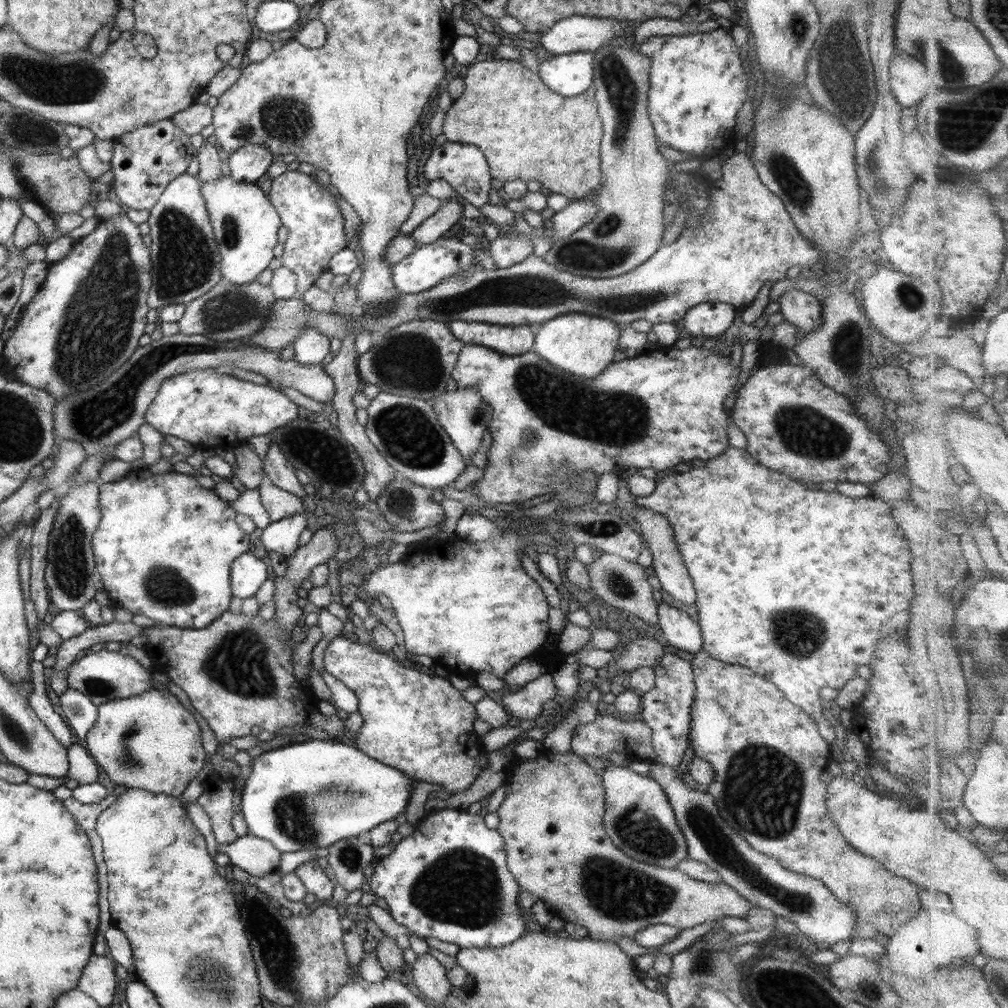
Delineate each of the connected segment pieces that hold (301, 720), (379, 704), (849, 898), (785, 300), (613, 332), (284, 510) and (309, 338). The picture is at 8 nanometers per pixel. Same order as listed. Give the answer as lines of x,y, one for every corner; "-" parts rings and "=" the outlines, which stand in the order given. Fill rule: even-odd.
227,610
222,612
221,616
215,618
212,623
209,623
209,626
206,628
180,629
175,627
161,627
157,625
153,627
142,627
141,635
147,637
143,649
152,658
152,660
155,659
155,662
161,662
161,668
165,670
163,674
167,676
168,680
179,686
179,688
185,692
193,708
207,721
219,748
227,748
229,738
249,736
251,726
258,726
261,731
266,730
267,732
271,732
273,736
275,736
275,734
280,734
279,732
281,732
280,728
282,726
292,726
294,730
299,730
299,728
303,725
319,728
331,736
341,736
344,734
343,729
345,728
345,724
343,715
340,713
329,716
320,714
316,709
319,700
312,694
311,689
307,686
305,686
305,688
301,688
301,690
297,688
297,680
293,678
293,670
291,670
291,650
296,643
293,642
291,638
283,639
279,630
276,628
276,625
277,622
275,622
275,618
271,618
271,620
263,620
263,618
261,618
258,614
255,616
245,616
245,614
241,614
241,612
231,613
=
337,635
336,637
333,637
323,651
322,662
325,672
328,672
331,676
334,676
339,680
339,682
342,682
347,688
349,688
350,692
353,692
357,697
356,712
359,712
363,720
361,727
356,731
357,735
355,736
354,747
357,748
357,750
361,750
361,752
364,752
369,758
377,760
377,762
381,762
381,764
385,764
385,766
400,770
405,776
415,781
439,785
439,788
445,792
455,794
457,792
463,792
469,788
475,777
477,777
482,770
479,767
479,764
477,764
477,757
479,757
484,750
481,747
479,736
473,732
473,721
476,719
474,705
463,699
461,692
456,688
453,688
453,685
447,681
447,677
438,677
436,674
428,675
420,673
417,670
411,669
406,663
398,662
392,655
390,655
390,653
380,653
373,651
366,645
357,644
350,636
343,637
=
699,650
695,656
690,660
691,670
693,670
693,684
695,684
695,697
693,697
693,703
691,703
690,710
690,729
689,729
689,741
691,744
691,750
693,750
693,757
697,759
705,760
707,764
715,772
715,779
709,787
706,788
707,794
713,798
713,802
719,811
719,814
723,820
732,828
745,842
755,851
761,854
770,856
777,860
781,867
797,873
798,875
809,876
813,879
817,879
820,883
825,885
825,888
829,889
833,893
837,900
841,903
853,907
853,911
857,913
855,918
855,928
853,928
853,939
873,939
877,934
885,934
890,937
897,932
897,929
902,925
905,925
908,921
918,918
926,913
921,908
918,901
918,887
909,880
905,880
899,876
895,876
892,872
885,870
881,864
871,860
867,856
863,856
861,853
853,850
850,844
845,842
845,838
841,836
841,832
837,830
837,826
833,824
827,808
825,808
825,793
826,785
819,780
819,774
827,770
828,764
832,761
830,754
830,744
827,744
825,740
820,737
818,728
815,722
805,714
798,706
791,704
776,686
773,686
764,677
757,675
755,672
751,672
749,668
743,668
739,665
724,664
719,660
715,660
702,650
=
798,288
789,290
777,303
783,320
793,324
801,332
813,332
821,324
821,302
=
569,312
541,323
530,350
563,372
593,378
611,363
613,352
619,349
619,329
613,320
=
261,471
261,482
258,486
260,504
267,512
270,522
279,522
304,512
300,498
284,492
273,485
267,478
265,471
=
305,327
295,337
292,344
293,359
301,365
313,365
320,363
329,352
329,339
321,335
315,327

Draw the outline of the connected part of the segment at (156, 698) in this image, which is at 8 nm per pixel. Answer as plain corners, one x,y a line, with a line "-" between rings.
157,689
141,692
137,696
125,699
113,699
97,706
97,720
84,738
87,746
87,758
93,759
97,766
114,782
118,790
139,788
154,794
165,794
179,798
185,786
189,784
203,768
205,751
201,747
200,728
189,710
183,708
171,693

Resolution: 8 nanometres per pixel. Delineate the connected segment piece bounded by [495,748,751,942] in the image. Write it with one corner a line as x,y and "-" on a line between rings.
543,748
539,750
537,756
532,760
518,759
517,764
509,764
505,768
505,775
506,778
502,784
506,788
505,796
495,813
499,819
496,831
503,839
502,849
505,851
505,866
507,870
513,875
515,881
517,881
520,893
528,893
541,902
544,902
544,904
548,906
550,912
562,919
565,923
572,922
573,924
583,926
586,930
586,936
589,938
599,941
617,942
619,938
633,936
635,933
643,930
643,928
651,925
669,925
680,931
687,927
693,928
693,926
697,926
697,924
711,922
723,917
744,918
747,916
751,904
749,904
743,896
739,895
736,890
733,890
733,888
727,886
725,883
704,883
693,880
677,869
661,868
653,866
652,864
637,862
625,856
624,852
615,848
615,846
611,844
611,839
605,834
603,828
604,788
602,781
598,773
583,760
583,757
577,756
571,752
557,754

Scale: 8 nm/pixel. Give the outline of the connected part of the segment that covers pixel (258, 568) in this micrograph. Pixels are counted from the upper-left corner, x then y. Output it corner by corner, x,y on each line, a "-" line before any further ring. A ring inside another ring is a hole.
250,551
237,556
230,567
231,596
251,598
267,578
267,561
255,558

